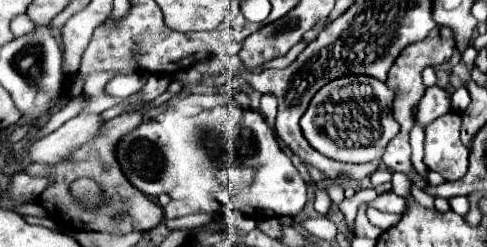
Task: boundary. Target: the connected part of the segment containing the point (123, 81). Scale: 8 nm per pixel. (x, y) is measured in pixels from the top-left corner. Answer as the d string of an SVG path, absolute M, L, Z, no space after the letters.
M133 73L133 75L113 77L113 79L105 85L103 93L105 93L105 95L111 95L111 97L129 97L129 95L137 93L137 91L145 85L147 77L149 77L147 73Z

